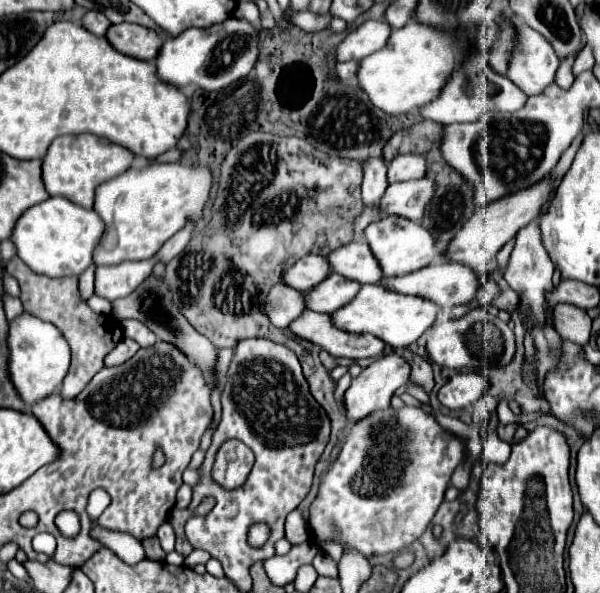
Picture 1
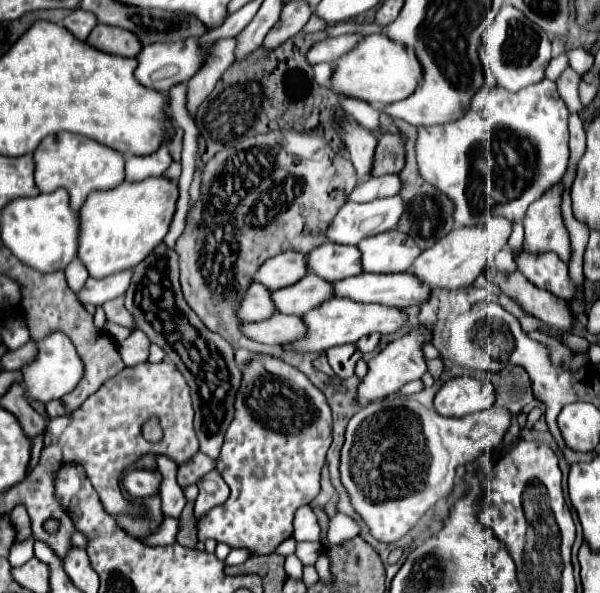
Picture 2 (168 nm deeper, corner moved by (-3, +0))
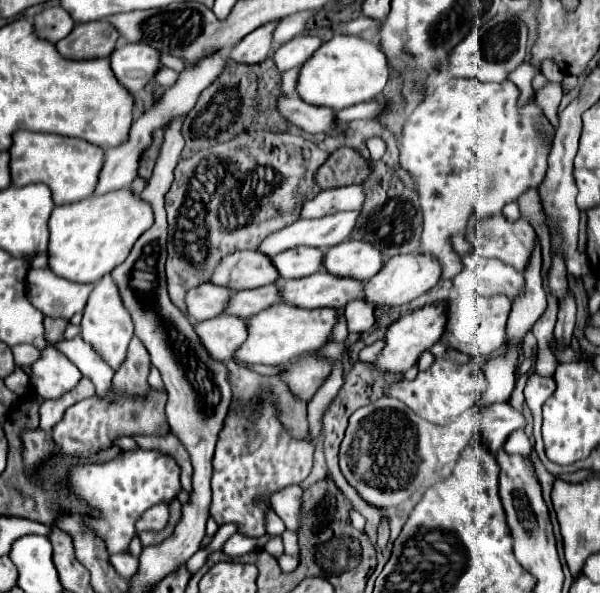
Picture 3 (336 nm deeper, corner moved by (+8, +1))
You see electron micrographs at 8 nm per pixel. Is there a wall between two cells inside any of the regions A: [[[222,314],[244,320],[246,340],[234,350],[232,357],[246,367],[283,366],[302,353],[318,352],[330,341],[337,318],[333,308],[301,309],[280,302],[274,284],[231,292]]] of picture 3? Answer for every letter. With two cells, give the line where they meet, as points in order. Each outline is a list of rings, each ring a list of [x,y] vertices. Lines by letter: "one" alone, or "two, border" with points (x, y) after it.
A: two, border (279, 301), (261, 310), (243, 319)

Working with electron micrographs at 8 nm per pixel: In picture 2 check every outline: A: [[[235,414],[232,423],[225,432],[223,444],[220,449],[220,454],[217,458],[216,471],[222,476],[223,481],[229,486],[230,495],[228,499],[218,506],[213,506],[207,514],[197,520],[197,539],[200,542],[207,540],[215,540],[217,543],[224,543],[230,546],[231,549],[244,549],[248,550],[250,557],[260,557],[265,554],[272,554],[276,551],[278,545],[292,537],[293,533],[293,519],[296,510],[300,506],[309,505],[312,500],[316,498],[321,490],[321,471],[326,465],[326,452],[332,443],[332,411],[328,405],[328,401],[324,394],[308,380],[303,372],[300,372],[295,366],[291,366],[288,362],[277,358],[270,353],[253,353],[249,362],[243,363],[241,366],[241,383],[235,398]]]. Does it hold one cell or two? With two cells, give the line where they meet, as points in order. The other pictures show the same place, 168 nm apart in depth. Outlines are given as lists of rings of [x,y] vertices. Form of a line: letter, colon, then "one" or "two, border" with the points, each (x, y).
A: one

